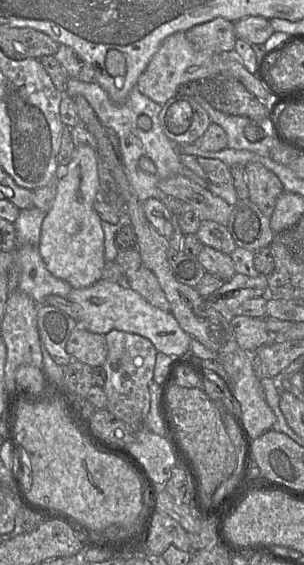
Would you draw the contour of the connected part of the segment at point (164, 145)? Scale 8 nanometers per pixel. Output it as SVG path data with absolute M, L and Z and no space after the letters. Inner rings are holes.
M69 77L64 95L71 98L77 95L83 96L97 114L102 125L116 133L119 140L119 157L125 174L140 201L143 202L149 198L159 200L165 198L166 194L159 189L159 181L176 175L184 176L199 186L208 188L208 184L204 179L180 162L177 152L178 144L169 139L163 132L159 118L162 106L142 94L137 87L130 91L123 103L116 104L110 100L107 92L98 83L86 83L76 77ZM140 115L150 117L152 126L149 130L145 131L138 127L137 119ZM142 156L146 156L153 161L157 169L156 174L148 174L138 167L138 160Z

